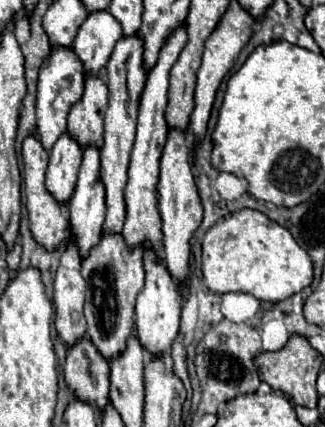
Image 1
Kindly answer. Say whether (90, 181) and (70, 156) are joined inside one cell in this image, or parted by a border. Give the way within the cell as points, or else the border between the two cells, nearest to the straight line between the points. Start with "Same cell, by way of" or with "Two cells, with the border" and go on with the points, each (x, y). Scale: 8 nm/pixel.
Two cells, with the border (68, 203), (77, 185), (84, 147)

